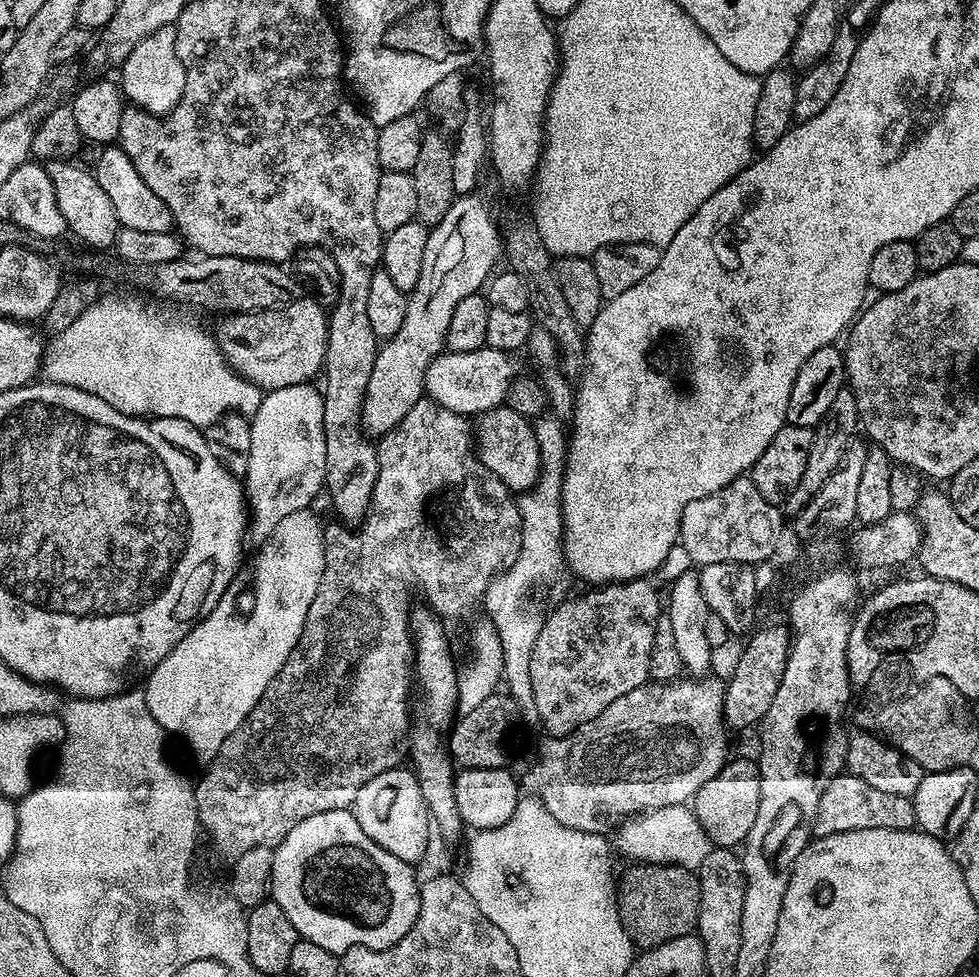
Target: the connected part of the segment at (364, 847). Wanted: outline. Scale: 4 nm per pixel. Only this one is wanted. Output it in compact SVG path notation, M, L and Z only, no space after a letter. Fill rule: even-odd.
M347 808L326 810L322 814L314 814L302 822L298 822L298 826L294 826L294 830L290 830L290 834L286 834L286 838L282 838L279 844L275 845L270 896L271 899L278 902L278 906L282 906L282 910L286 910L286 918L290 918L290 922L294 922L297 937L322 946L322 950L343 954L350 951L351 948L389 948L398 943L410 931L420 913L420 884L412 877L412 871L414 871L413 865L394 858L394 854L390 854L390 850L382 850L382 846L378 846L368 837L366 830L362 830L362 826L358 826L355 811Z

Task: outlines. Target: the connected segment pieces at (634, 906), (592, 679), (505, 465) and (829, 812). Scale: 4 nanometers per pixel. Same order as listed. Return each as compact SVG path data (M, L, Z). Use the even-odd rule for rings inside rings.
M634 864L617 883L616 905L623 929L635 947L657 948L662 942L691 935L701 906L699 875L685 867L670 864Z
M647 579L628 580L625 584L605 584L593 587L592 592L584 592L581 596L572 596L569 600L564 600L552 613L543 617L540 629L538 630L538 642L534 642L534 650L530 654L530 686L534 694L534 706L538 706L538 724L545 728L548 736L565 736L578 726L598 718L610 702L618 702L622 694L630 694L630 690L638 690L642 685L649 683L648 667L650 666L650 646L654 646L654 630L656 623L660 621L662 615L662 596L656 593L656 588Z
M505 406L481 412L474 424L474 447L480 461L513 494L530 491L540 478L540 451L533 421Z
M851 774L835 776L818 802L818 814L812 823L812 836L819 838L830 834L846 834L850 830L913 830L916 815L911 799L898 794L886 794L862 782Z

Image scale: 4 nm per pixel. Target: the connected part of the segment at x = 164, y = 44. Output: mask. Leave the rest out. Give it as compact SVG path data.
M175 27L154 30L146 38L136 41L134 50L119 69L118 83L127 99L137 108L163 117L180 101L186 86L184 61L176 56Z

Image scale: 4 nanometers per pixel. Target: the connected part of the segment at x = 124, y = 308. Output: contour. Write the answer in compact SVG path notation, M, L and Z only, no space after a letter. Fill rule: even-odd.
M101 295L100 299L95 300L89 308L82 310L82 314L78 314L78 319L70 326L66 326L66 330L55 333L46 344L44 362L42 365L43 379L50 384L74 386L78 390L86 390L86 394L94 394L98 398L102 398L102 402L114 406L114 410L124 412L128 416L139 416L141 418L169 416L175 420L184 420L187 424L193 424L195 428L201 430L211 428L212 425L218 423L219 420L225 419L226 414L231 413L233 410L239 410L244 414L251 414L258 410L262 389L251 384L246 378L239 376L239 374L225 362L222 350L216 344L215 335L213 335L209 329L207 332L202 325L195 324L194 321L187 320L184 316L179 316L179 314L176 313L179 311L173 310L163 303L150 302L154 304L147 304L147 302L144 301L147 299L145 299L143 295L135 295L136 296Z

